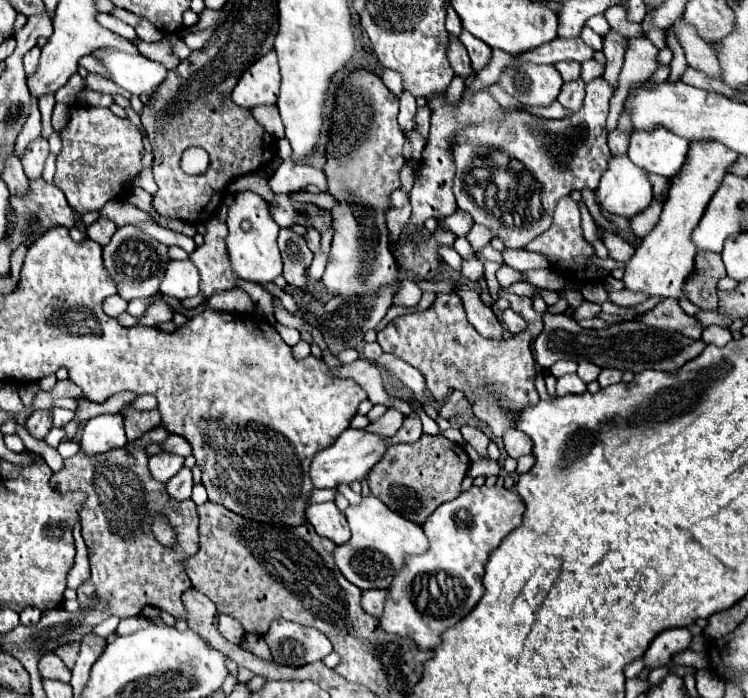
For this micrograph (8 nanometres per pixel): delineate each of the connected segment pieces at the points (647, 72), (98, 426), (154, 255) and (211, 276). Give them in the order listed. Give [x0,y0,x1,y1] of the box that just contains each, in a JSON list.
[[608,37,656,131],[80,415,128,455],[102,225,170,301],[190,219,240,303]]

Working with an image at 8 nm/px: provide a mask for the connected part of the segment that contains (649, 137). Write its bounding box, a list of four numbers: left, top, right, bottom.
[628,127,688,177]

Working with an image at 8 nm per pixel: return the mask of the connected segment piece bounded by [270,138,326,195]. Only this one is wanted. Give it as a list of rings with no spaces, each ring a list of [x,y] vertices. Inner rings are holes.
[[[286,138],[278,139],[276,147],[278,157],[283,160],[282,165],[270,177],[270,187],[276,195],[288,191],[302,191],[306,185],[318,185],[320,191],[326,191],[326,175],[320,169],[292,163],[292,148]]]

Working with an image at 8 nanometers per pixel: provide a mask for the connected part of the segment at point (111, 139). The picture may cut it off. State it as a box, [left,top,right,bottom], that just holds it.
[54,103,142,215]

